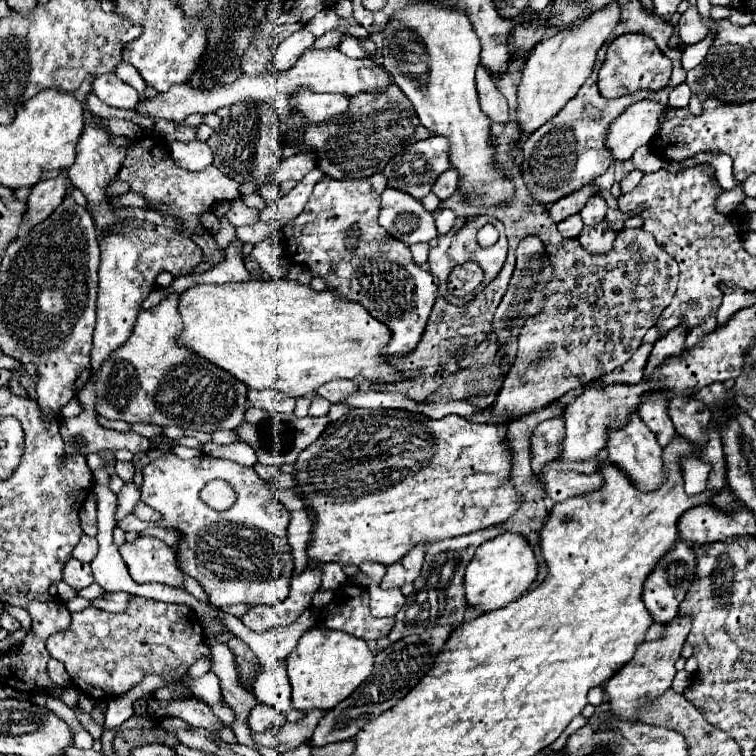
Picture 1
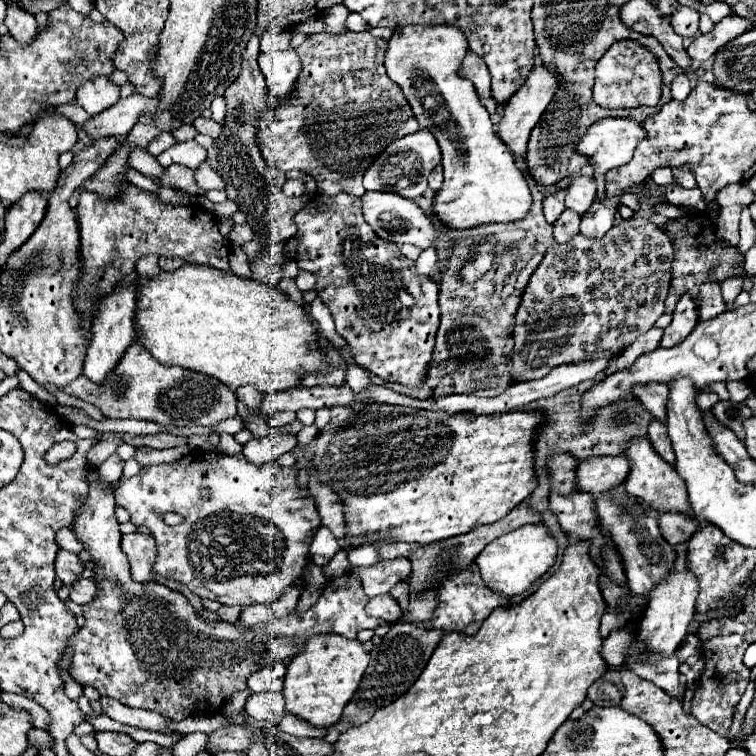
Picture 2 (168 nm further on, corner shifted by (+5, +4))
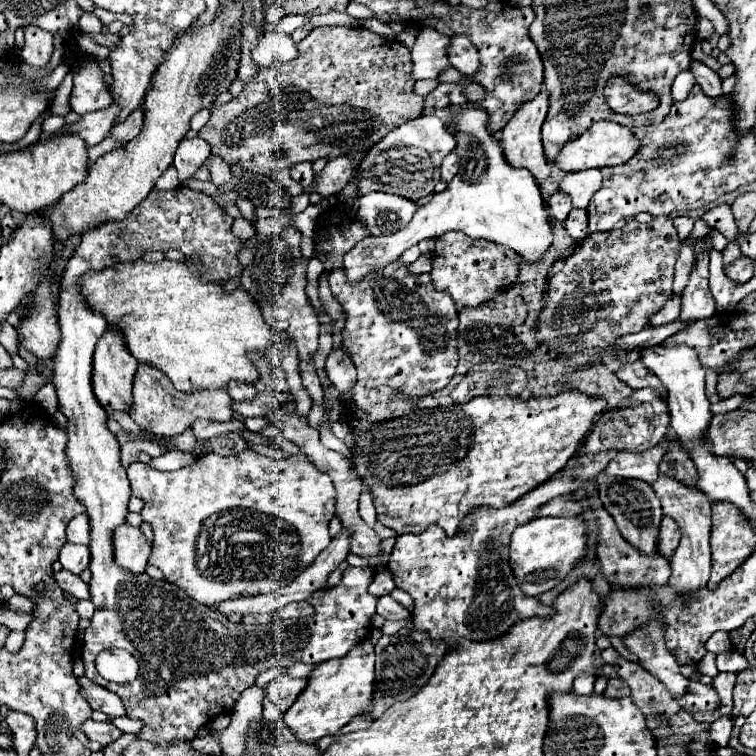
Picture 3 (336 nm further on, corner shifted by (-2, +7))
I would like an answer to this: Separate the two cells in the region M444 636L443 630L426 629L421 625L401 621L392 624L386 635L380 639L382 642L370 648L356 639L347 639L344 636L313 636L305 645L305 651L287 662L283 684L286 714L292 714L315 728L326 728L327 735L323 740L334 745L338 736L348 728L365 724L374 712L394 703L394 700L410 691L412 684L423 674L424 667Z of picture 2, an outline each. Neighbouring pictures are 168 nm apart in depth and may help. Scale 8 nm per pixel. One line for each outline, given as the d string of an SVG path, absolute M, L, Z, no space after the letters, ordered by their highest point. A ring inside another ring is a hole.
M401 621L392 624L386 635L380 639L382 642L370 646L370 661L354 697L344 707L340 721L327 728L327 735L323 740L334 745L338 736L348 728L365 724L374 712L394 703L394 700L410 691L412 684L423 674L424 667L429 663L435 648L444 636L444 631L440 629L426 629L421 625Z
M337 635L313 636L305 645L305 651L287 662L283 684L286 714L292 714L315 728L327 729L337 724L344 707L354 697L369 661L368 646L356 639Z

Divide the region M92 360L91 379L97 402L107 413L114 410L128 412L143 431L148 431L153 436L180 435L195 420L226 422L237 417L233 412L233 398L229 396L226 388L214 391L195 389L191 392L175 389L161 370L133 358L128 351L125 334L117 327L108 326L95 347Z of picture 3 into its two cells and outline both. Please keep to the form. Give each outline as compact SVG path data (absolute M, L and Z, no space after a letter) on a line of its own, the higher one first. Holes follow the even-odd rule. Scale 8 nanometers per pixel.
M108 326L97 343L93 354L92 386L97 402L106 409L107 413L114 410L129 412L133 403L132 384L140 362L130 354L125 342L125 334L121 329Z
M140 362L137 367L132 384L132 394L133 403L128 413L143 431L148 431L153 436L180 435L195 420L226 422L237 417L233 412L233 398L229 396L226 388L214 391L209 391L209 389L179 391L174 388L173 383L161 370L145 362Z

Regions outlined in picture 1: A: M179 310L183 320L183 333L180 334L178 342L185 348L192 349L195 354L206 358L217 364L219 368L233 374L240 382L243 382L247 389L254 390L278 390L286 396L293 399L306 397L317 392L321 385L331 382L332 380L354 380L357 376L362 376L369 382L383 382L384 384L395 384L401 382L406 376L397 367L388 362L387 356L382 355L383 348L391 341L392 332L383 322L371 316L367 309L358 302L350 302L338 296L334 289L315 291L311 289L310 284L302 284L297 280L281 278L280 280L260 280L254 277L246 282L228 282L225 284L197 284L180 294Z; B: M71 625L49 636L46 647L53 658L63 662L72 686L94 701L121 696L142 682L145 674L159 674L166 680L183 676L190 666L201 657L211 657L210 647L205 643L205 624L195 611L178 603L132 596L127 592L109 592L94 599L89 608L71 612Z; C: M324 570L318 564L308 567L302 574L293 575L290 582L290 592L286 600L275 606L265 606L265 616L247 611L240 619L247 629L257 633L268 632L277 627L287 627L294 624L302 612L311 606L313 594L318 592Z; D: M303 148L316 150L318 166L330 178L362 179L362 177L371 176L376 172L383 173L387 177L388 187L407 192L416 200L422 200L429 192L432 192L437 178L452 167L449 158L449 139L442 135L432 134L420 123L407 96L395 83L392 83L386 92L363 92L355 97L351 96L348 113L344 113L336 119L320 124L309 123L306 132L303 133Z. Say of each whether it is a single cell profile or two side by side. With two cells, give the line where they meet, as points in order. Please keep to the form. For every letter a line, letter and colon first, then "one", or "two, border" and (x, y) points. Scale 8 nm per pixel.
A: one
B: two, border (132, 596), (127, 609), (121, 612), (109, 612), (92, 605)
C: one
D: two, border (433, 134), (408, 143), (384, 166), (381, 170), (382, 172)

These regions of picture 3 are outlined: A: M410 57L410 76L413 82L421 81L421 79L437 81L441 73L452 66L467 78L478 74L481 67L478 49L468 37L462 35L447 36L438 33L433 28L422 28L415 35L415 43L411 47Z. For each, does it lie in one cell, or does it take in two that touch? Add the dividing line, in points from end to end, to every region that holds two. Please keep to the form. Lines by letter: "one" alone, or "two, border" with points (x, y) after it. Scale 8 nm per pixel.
A: two, border (451, 36), (447, 51), (451, 66)

